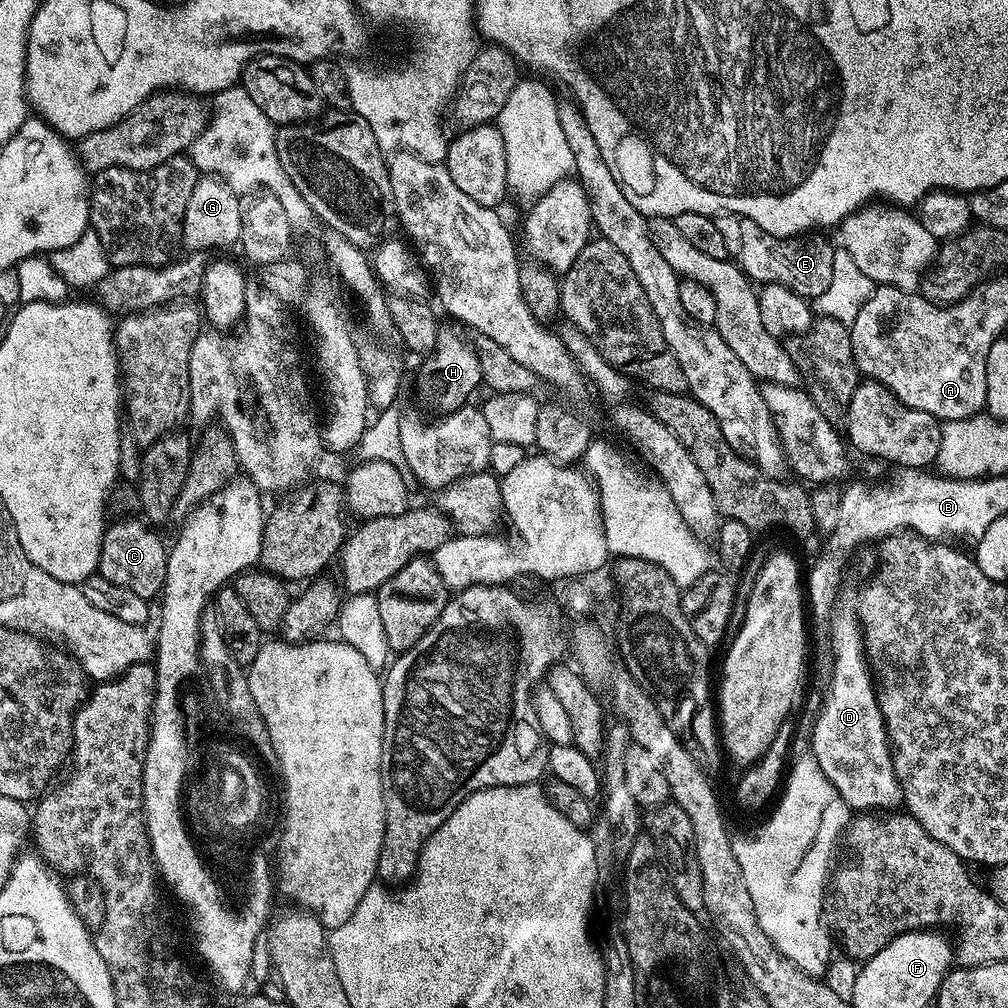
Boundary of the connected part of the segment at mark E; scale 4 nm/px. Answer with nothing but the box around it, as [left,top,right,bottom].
[738,219,834,298]

